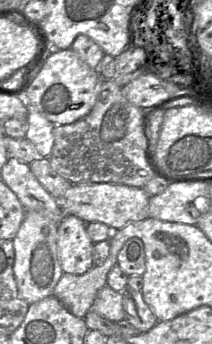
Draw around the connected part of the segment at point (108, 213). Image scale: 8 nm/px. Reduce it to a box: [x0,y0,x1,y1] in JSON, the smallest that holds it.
[58,183,149,231]

